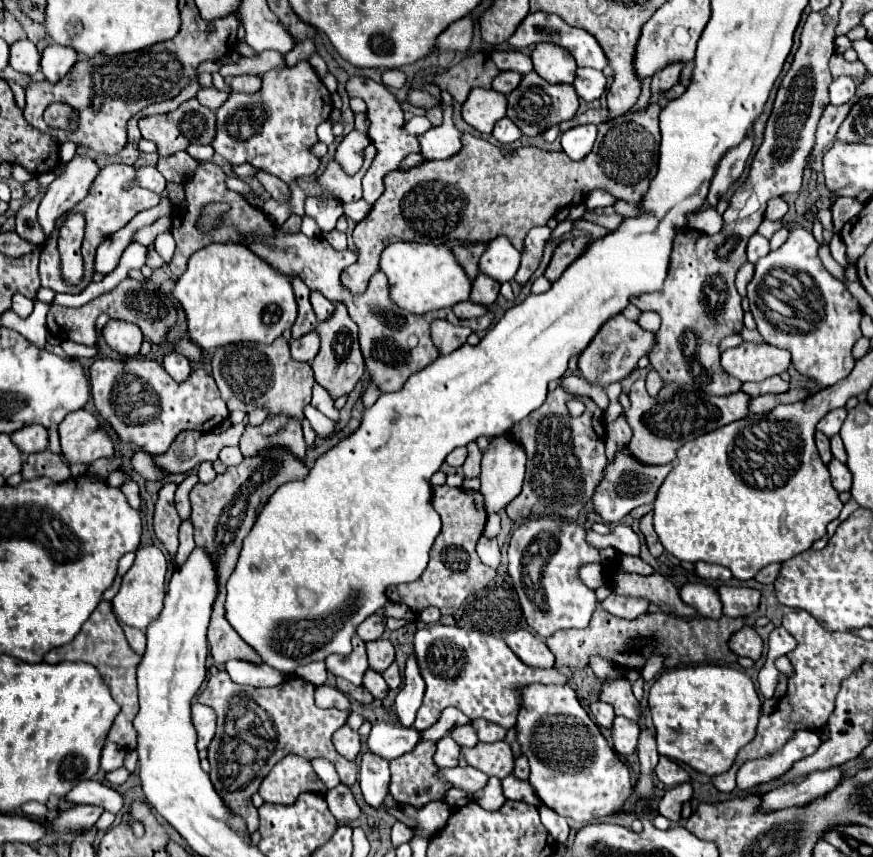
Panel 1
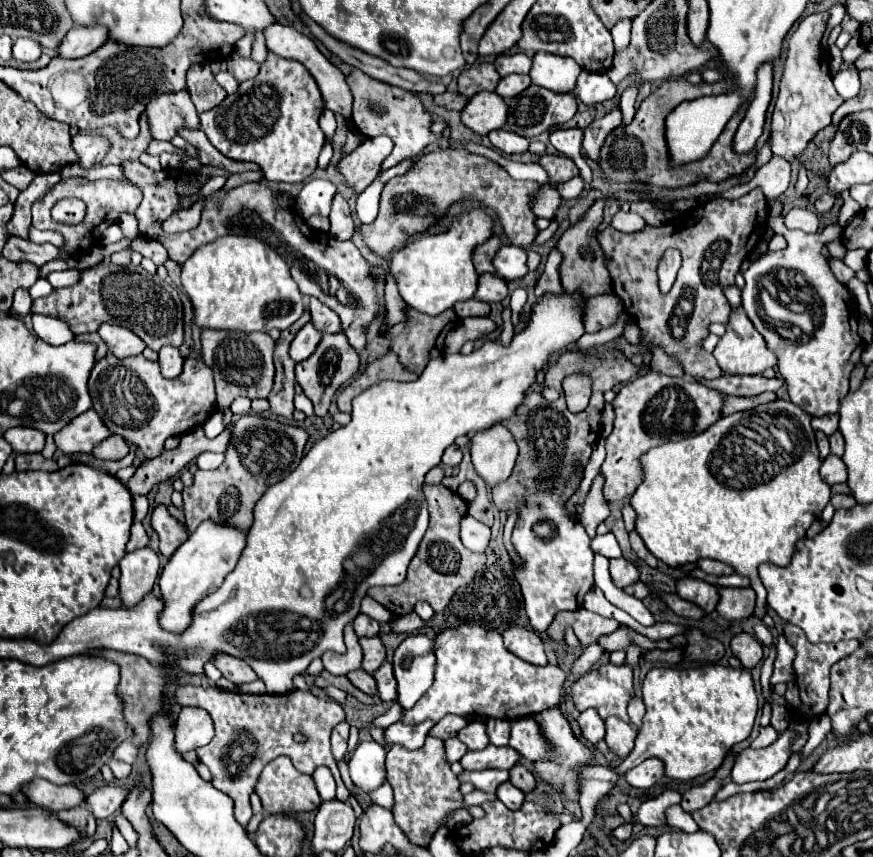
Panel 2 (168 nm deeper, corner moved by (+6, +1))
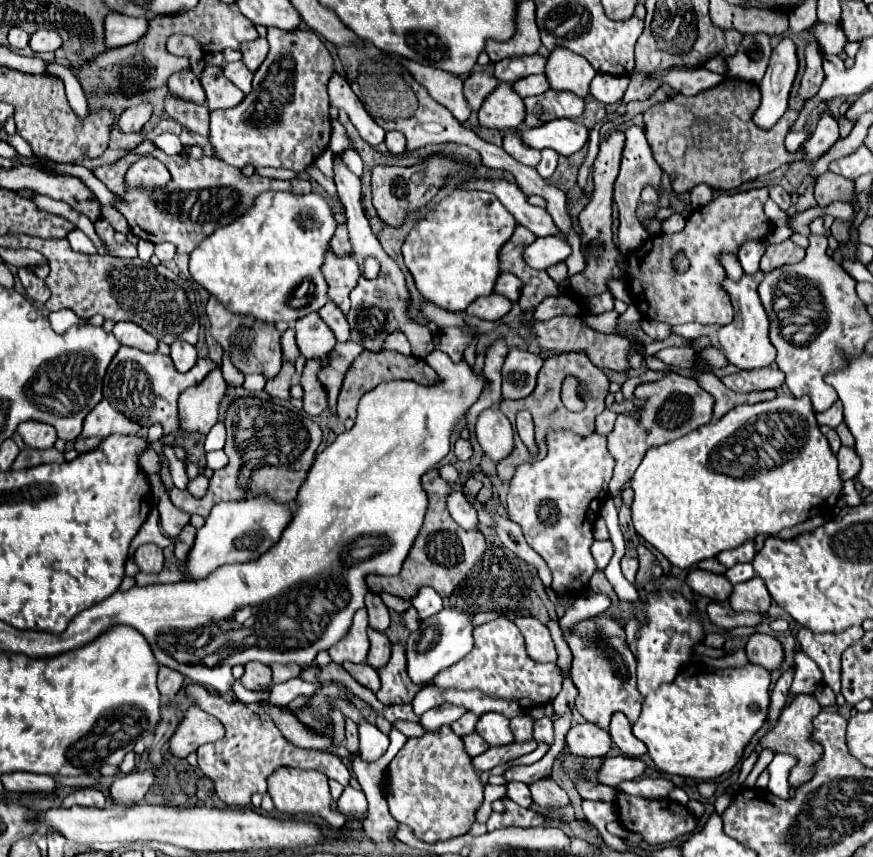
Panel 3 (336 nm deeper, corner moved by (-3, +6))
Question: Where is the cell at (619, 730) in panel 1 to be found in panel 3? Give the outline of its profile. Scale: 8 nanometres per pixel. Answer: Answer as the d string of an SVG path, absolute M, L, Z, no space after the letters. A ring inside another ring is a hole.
M615 713L609 723L609 735L615 747L619 747L625 755L641 757L645 755L645 745L631 733L631 723L623 713Z

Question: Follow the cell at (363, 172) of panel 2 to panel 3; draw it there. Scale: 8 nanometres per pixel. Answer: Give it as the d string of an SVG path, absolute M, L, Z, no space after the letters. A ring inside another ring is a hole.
M389 131L387 137L385 137L385 143L389 147L389 151L393 155L403 155L407 151L407 145L405 145L405 135L403 133L397 133L397 131Z

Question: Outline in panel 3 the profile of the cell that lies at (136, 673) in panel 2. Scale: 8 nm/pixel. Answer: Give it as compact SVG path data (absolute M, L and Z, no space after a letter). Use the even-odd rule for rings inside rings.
M169 667L159 669L159 691L161 691L163 699L167 699L167 701L175 699L177 691L183 687L183 683L185 683L185 677L181 673L177 673Z

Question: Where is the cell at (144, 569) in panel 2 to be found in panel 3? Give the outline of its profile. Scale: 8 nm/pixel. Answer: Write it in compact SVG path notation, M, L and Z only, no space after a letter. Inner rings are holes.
M145 543L135 551L135 563L145 573L157 573L163 569L163 551L155 543Z

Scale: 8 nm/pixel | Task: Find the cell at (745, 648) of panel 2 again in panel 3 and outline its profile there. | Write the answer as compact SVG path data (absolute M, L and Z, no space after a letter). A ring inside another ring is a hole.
M755 633L749 637L747 643L747 657L751 663L765 667L767 671L777 671L783 665L783 645L771 637L771 635L763 635L763 633Z

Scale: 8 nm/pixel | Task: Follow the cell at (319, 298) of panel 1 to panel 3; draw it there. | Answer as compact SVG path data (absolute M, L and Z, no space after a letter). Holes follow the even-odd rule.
M327 301L327 305L321 307L319 311L321 319L329 325L329 329L335 333L337 341L347 341L349 339L349 325L347 325L347 319L345 315L341 313L341 309L337 309L337 305L333 305L331 301Z

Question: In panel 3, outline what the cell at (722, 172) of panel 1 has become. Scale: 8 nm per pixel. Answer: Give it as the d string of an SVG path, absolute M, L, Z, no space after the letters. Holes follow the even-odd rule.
M783 37L781 43L773 49L767 73L759 83L763 99L759 109L755 111L753 121L761 125L761 129L771 129L787 111L787 101L797 69L799 69L797 45L793 43L793 39Z

